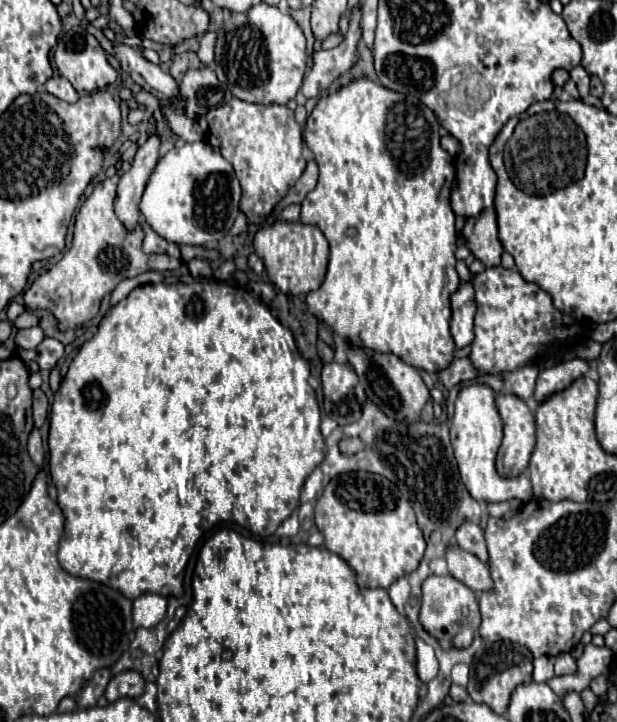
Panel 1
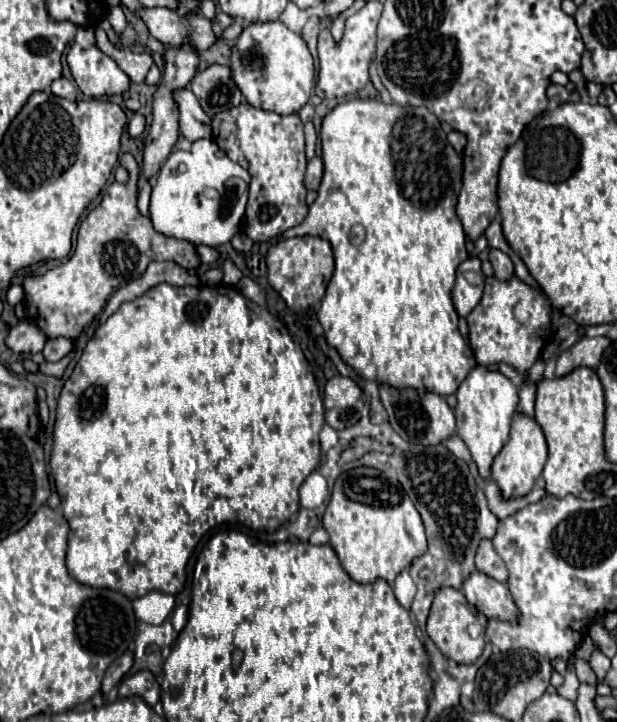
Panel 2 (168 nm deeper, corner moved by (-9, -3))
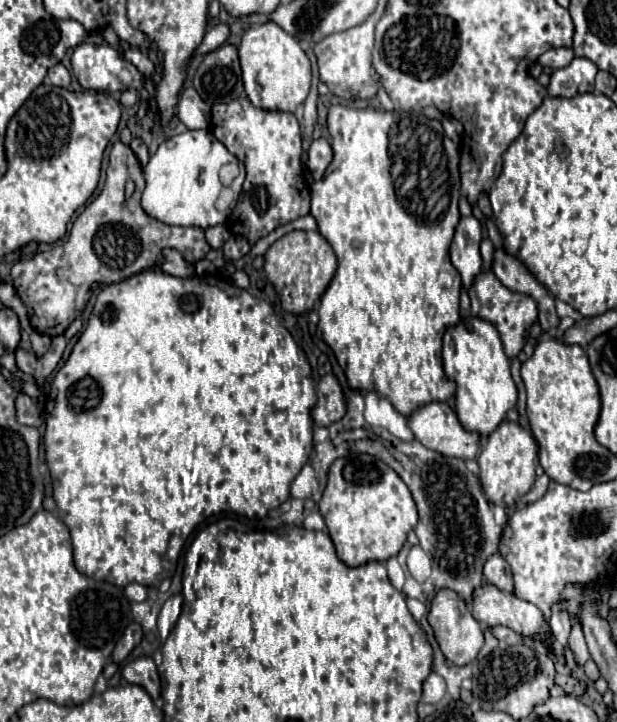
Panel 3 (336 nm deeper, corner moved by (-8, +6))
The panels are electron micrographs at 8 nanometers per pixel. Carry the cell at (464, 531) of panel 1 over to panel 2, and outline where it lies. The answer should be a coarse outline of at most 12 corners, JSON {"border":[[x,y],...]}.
{"border":[[490,540],[480,542],[476,568],[498,582],[508,570]]}

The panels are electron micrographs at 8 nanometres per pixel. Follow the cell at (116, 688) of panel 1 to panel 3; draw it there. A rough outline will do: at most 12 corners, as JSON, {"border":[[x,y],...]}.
{"border":[[151,657],[129,661],[121,673],[157,699],[159,673]]}

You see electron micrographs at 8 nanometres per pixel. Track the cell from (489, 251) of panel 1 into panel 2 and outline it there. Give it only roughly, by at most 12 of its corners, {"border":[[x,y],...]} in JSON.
{"border":[[490,250],[488,258],[498,280],[514,276],[514,264],[508,254]]}

